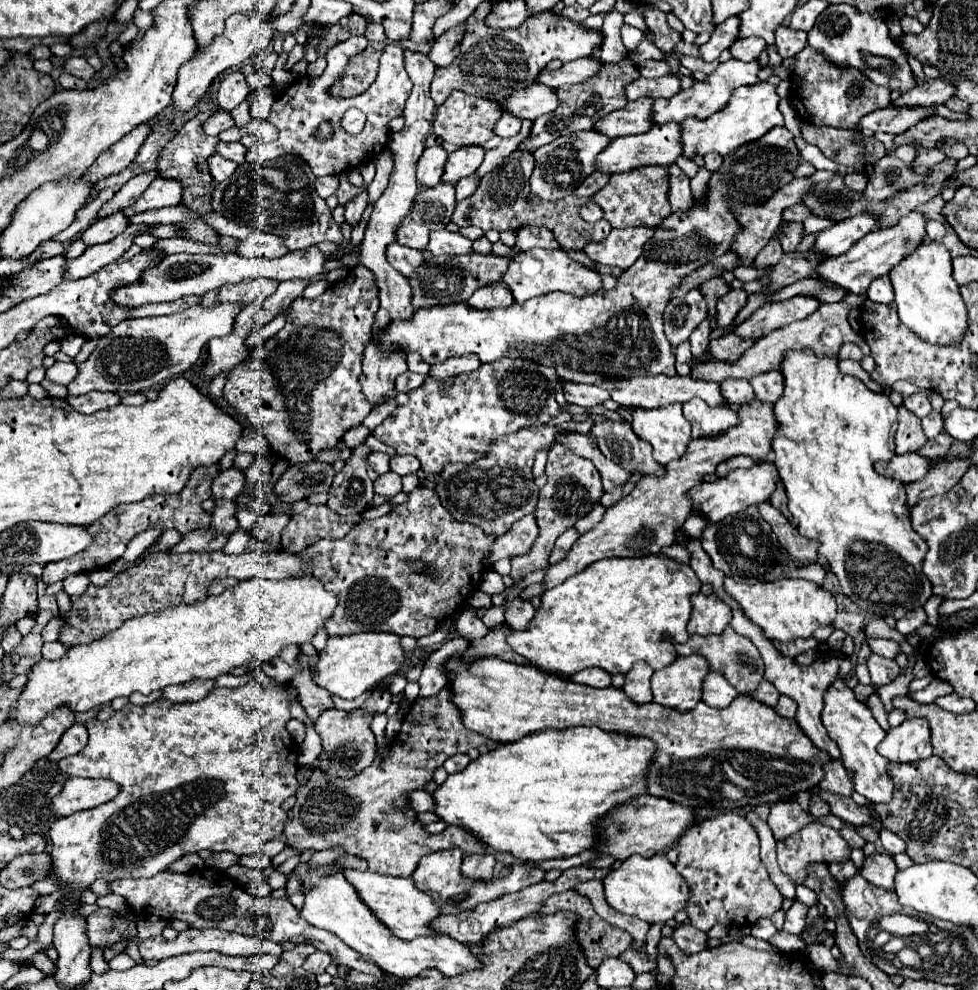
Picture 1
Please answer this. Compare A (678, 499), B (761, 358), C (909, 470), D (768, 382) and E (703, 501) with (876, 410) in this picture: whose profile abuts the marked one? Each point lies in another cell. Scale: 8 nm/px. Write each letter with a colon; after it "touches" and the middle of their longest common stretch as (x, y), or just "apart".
A: touches (777, 429)
B: touches (805, 350)
C: touches (887, 476)
D: touches (783, 387)
E: touches (777, 469)

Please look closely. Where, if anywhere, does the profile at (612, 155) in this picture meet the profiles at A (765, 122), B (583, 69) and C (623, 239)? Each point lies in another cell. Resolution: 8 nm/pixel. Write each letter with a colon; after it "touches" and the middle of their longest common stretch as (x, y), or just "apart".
A: touches (681, 139)
B: apart
C: apart

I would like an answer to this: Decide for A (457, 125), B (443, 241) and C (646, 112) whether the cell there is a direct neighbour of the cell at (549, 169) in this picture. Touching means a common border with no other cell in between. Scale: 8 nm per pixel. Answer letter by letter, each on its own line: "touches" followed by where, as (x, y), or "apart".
A: apart
B: apart
C: touches (602, 133)

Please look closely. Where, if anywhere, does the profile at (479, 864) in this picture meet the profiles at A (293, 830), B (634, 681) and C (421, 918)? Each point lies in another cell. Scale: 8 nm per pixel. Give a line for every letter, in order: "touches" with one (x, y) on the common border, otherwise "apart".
A: touches (476, 852)
B: apart
C: apart

